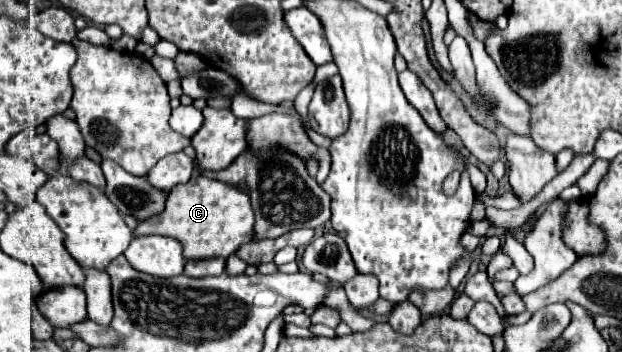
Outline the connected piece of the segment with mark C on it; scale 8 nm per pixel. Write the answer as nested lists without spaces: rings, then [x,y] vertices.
[[[193,175],[185,185],[175,185],[167,197],[165,211],[159,217],[139,223],[135,235],[169,235],[177,237],[185,249],[185,259],[229,257],[243,243],[253,241],[255,213],[249,193],[233,183]]]

